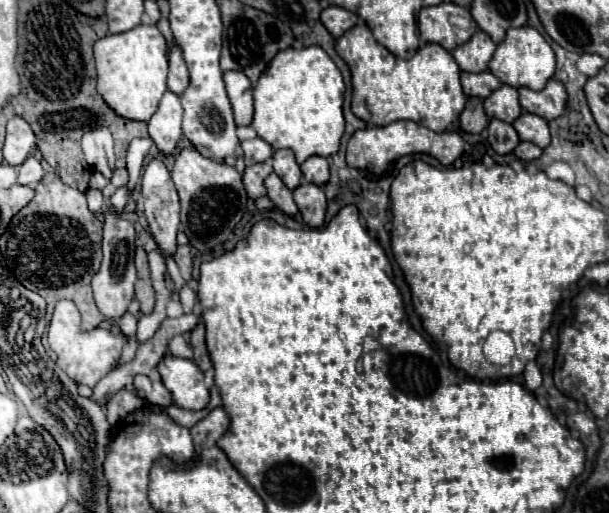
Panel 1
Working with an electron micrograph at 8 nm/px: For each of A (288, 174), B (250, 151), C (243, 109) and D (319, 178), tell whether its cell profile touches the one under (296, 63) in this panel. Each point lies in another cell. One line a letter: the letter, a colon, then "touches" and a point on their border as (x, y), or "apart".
A: touches (290, 150)
B: touches (266, 142)
C: touches (253, 105)
D: touches (315, 154)

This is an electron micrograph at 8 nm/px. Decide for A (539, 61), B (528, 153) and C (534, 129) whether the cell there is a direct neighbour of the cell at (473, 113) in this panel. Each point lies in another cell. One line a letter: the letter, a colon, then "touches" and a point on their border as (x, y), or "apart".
A: apart
B: apart
C: apart

